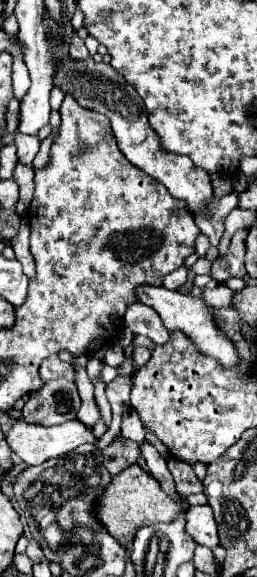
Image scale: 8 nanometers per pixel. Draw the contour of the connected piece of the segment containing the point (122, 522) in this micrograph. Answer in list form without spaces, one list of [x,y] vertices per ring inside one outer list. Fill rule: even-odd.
[[[133,463],[131,467],[127,467],[119,475],[115,475],[97,501],[99,521],[107,527],[107,531],[123,547],[131,545],[131,539],[135,537],[135,533],[141,527],[157,525],[157,523],[171,523],[171,519],[175,519],[175,515],[183,515],[183,513],[187,513],[187,509],[189,509],[187,497],[183,497],[179,493],[177,493],[177,497],[171,497],[165,491],[161,491],[157,479],[149,471],[145,471],[139,463]]]

